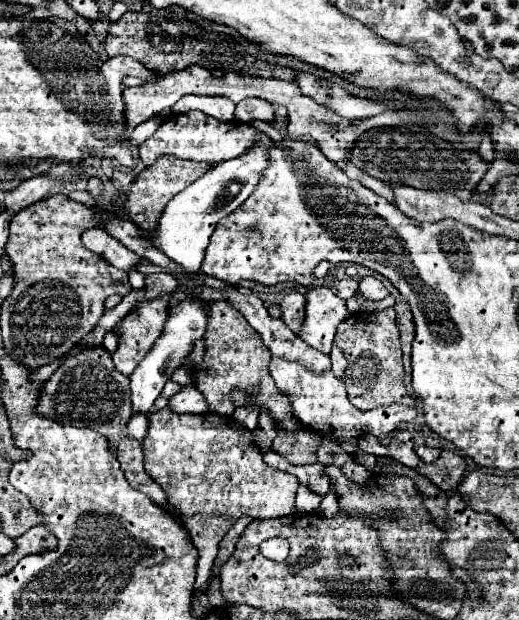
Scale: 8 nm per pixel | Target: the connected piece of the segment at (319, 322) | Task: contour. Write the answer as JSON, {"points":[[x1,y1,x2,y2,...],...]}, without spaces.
{"points":[[316,286,306,294,306,318,298,336,308,346,320,352,330,352,336,326,348,316,350,312,342,298,326,286]]}

